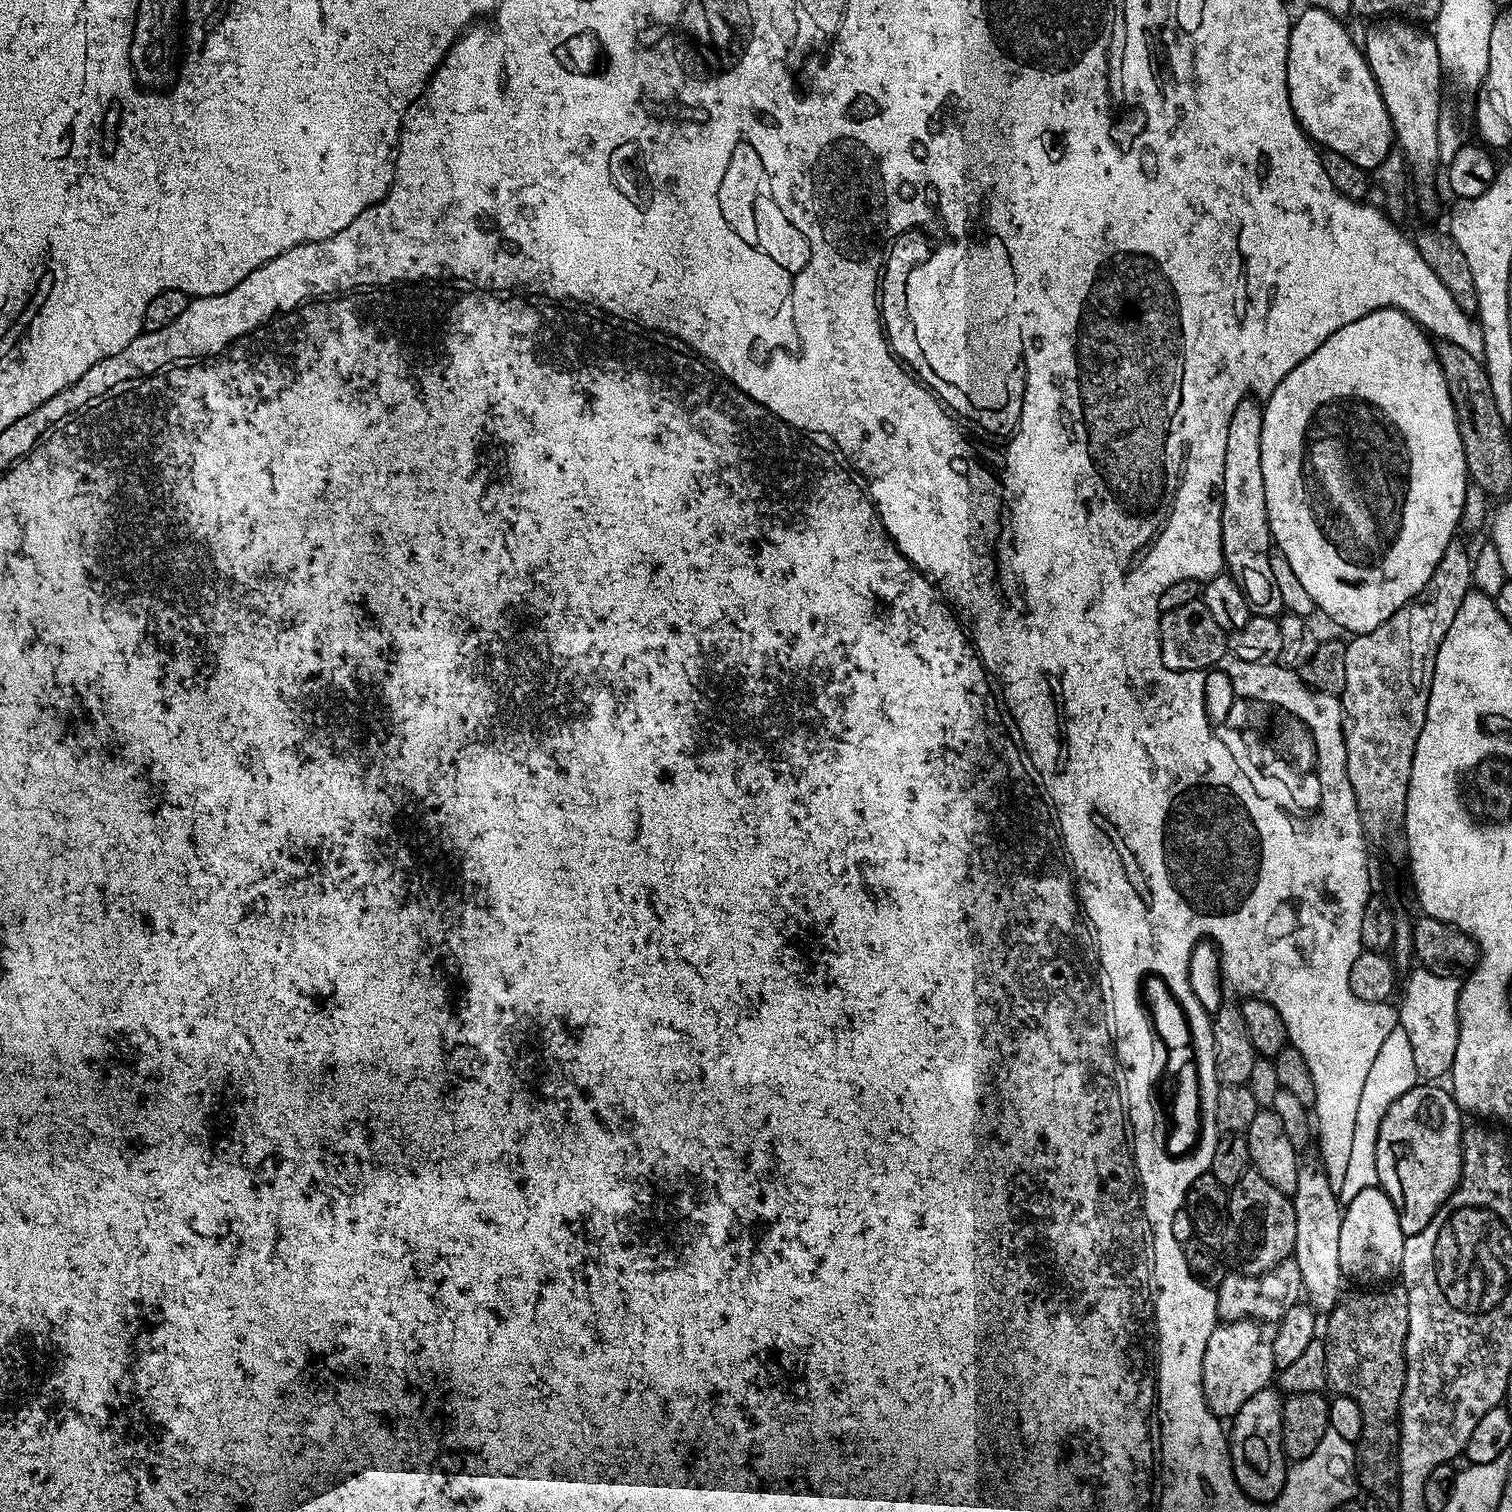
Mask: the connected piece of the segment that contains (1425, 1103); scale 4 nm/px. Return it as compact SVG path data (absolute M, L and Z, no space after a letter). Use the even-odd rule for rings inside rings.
M1420 1082L1393 1102L1379 1126L1376 1164L1379 1187L1396 1207L1405 1237L1418 1234L1460 1185L1464 1161L1462 1113L1447 1087Z

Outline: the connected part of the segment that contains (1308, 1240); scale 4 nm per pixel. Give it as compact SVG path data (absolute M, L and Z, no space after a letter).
M1313 1158L1300 1164L1292 1205L1298 1222L1294 1259L1304 1283L1303 1291L1313 1308L1328 1314L1342 1296L1342 1289L1340 1290L1342 1273L1338 1264L1342 1207L1337 1200L1337 1189L1330 1186L1323 1163L1319 1159Z

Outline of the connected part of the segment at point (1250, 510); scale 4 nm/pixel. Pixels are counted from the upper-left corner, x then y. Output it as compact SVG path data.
M1252 398L1238 402L1226 434L1226 458L1224 459L1224 505L1222 506L1222 546L1227 571L1238 582L1248 599L1253 616L1279 617L1282 605L1279 601L1278 582L1274 582L1274 570L1270 570L1270 558L1274 551L1272 531L1266 514L1266 486L1262 478L1262 422L1263 407Z

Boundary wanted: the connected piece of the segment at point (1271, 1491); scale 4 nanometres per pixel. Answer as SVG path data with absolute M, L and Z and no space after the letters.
M1269 1386L1258 1390L1254 1398L1242 1402L1242 1406L1230 1420L1228 1453L1232 1455L1234 1478L1240 1489L1257 1502L1278 1499L1284 1488L1284 1479L1290 1471L1282 1446L1283 1409L1284 1400L1281 1393L1275 1387Z

